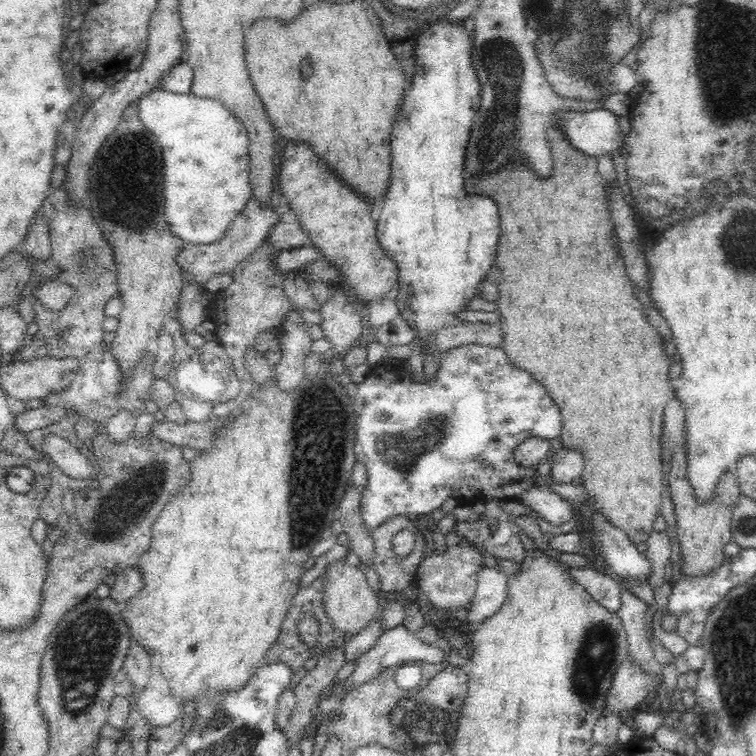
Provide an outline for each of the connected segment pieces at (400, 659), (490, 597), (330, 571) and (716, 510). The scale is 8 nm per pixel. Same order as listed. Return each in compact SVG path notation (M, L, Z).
M398 625L394 628L385 630L372 645L372 648L362 654L360 658L357 658L354 670L350 673L348 678L342 682L342 687L336 692L337 704L339 705L352 689L377 679L387 668L419 661L436 664L437 662L440 662L442 658L444 658L443 651L437 650L436 648L430 648L427 644L424 644L415 633L408 630L408 628L403 625Z
M490 565L478 573L477 589L467 610L470 622L483 623L505 603L509 576Z
M340 560L338 564L328 566L325 574L323 601L327 617L330 619L334 630L340 632L345 638L348 638L350 635L361 633L364 629L369 627L369 624L372 621L376 621L376 618L378 618L378 614L380 613L382 597L380 593L376 593L368 585L368 579L360 568L352 568L352 566L348 568L348 566L344 564L344 560Z
M680 446L676 454L672 456L669 469L665 470L668 481L668 492L674 506L676 515L676 528L679 538L679 549L681 557L680 572L682 577L701 577L712 573L722 566L726 560L724 546L733 542L731 535L731 516L733 506L738 503L741 496L741 487L734 472L725 472L718 482L718 490L714 498L708 503L698 503L693 496L693 489L686 476L687 451L686 446Z

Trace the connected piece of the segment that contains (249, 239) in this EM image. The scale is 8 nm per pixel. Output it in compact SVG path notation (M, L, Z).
M251 197L246 206L242 208L242 212L232 220L226 232L222 234L222 238L219 238L216 242L195 245L183 241L182 250L176 254L175 258L182 280L205 290L206 283L210 278L232 273L233 268L240 261L249 257L260 245L264 245L265 239L268 237L268 231L280 222L280 216L288 210L290 210L290 205L286 204L278 206L278 208L270 208L270 205L262 208L258 205L256 198Z

